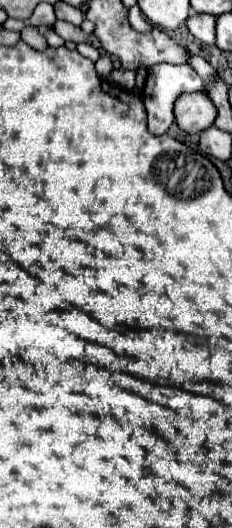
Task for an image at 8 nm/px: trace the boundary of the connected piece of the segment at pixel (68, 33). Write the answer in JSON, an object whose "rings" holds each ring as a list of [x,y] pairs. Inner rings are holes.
{"rings":[[[56,21],[54,25],[56,33],[64,39],[64,41],[74,41],[74,43],[90,43],[92,47],[100,49],[100,41],[96,39],[96,35],[88,35],[84,33],[80,27],[76,25],[70,25],[70,23],[64,23],[64,21]]]}

